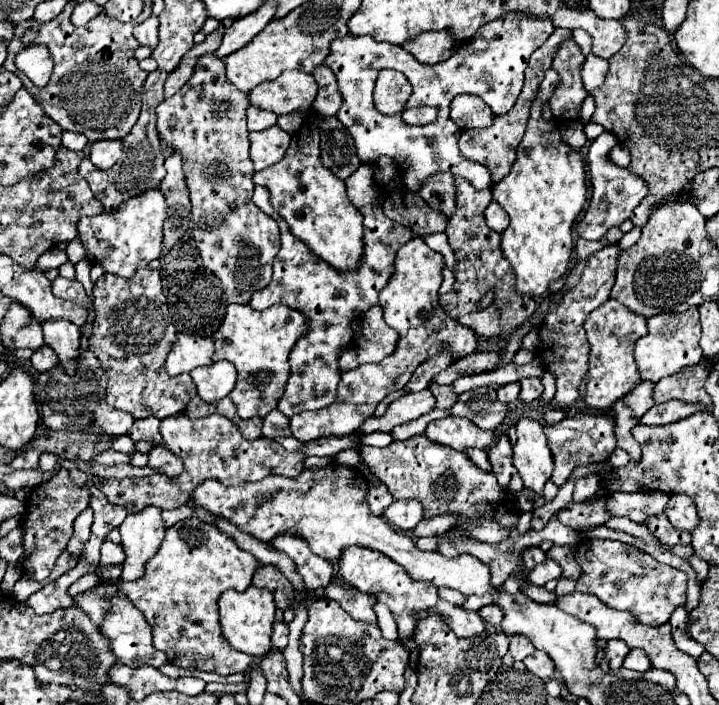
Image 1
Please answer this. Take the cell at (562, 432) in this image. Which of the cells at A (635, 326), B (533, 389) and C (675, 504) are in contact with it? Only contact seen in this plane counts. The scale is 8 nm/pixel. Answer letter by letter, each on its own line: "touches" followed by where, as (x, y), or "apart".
A: touches (598, 410)
B: apart
C: apart

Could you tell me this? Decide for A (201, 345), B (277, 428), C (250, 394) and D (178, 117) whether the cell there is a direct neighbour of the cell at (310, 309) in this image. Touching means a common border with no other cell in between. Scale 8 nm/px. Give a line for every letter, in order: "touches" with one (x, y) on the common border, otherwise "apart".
A: apart
B: touches (283, 413)
C: touches (293, 345)
D: touches (272, 262)

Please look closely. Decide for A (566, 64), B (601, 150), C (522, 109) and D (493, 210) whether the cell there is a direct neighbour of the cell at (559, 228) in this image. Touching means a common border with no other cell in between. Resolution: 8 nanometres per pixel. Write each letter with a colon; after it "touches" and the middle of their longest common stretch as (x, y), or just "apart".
A: touches (558, 82)
B: touches (585, 162)
C: touches (525, 128)
D: touches (504, 211)

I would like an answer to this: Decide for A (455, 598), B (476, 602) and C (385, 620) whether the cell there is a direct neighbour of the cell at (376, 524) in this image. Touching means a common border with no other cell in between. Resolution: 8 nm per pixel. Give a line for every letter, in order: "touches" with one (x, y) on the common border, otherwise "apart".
A: touches (453, 589)
B: touches (481, 595)
C: apart

